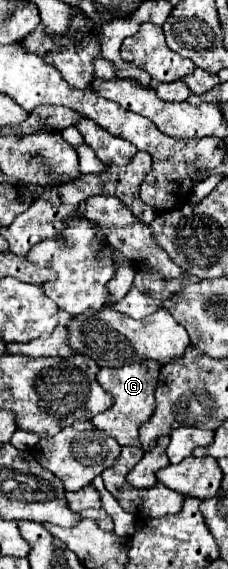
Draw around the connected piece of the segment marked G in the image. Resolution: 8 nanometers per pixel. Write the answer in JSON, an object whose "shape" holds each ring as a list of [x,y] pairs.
{"shape":[[[146,360],[144,364],[130,364],[122,368],[100,368],[96,380],[114,398],[114,404],[92,418],[94,428],[102,430],[106,436],[112,436],[120,446],[140,446],[138,428],[154,412],[154,388],[158,382],[158,370],[160,366],[154,360]]]}

